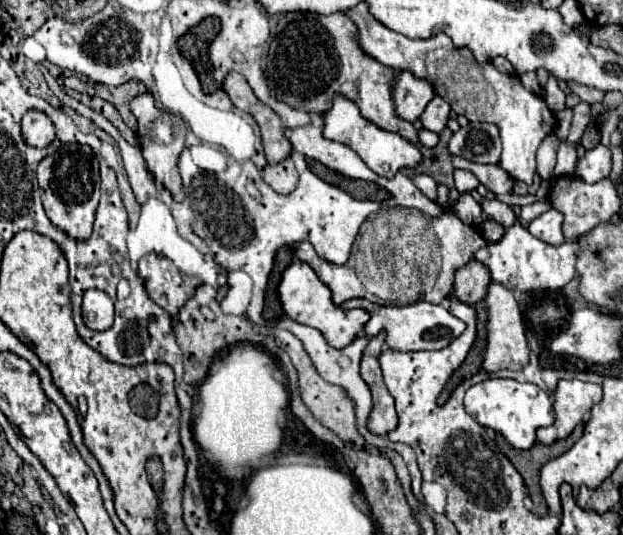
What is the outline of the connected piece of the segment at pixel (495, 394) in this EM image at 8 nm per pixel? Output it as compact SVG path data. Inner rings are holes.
M489 378L471 386L465 394L465 410L479 424L503 434L505 440L517 450L531 448L535 444L535 430L541 426L551 426L555 420L553 402L539 386L511 378Z

